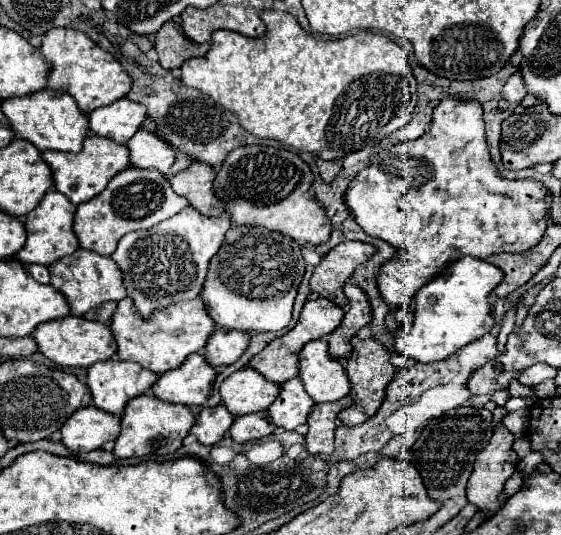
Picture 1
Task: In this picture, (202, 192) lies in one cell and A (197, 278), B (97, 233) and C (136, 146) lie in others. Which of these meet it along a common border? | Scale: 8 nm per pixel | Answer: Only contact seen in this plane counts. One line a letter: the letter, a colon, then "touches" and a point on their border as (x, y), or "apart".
A: touches (204, 214)
B: touches (177, 193)
C: touches (181, 170)

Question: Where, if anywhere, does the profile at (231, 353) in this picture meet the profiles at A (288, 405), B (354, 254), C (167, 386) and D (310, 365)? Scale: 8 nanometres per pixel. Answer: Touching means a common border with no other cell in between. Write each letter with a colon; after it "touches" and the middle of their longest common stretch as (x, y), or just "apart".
A: apart
B: apart
C: touches (208, 362)
D: apart

